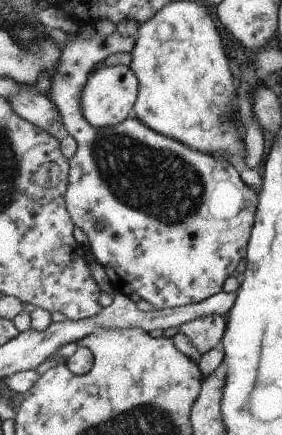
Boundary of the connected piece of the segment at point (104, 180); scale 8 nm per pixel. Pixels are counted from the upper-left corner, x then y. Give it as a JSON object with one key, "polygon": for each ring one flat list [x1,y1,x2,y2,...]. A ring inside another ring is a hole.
{"polygon":[[75,30,75,32,67,32,67,38,65,38,65,48,63,48,63,64,61,68,57,66,57,72,53,74,51,86,45,94,41,96,50,98,59,108,61,118,66,129,66,134,71,135,77,143,77,150,75,156,70,158,72,162,72,168,70,170,70,184,67,192,67,208,68,212,72,215,72,219,76,221,77,228,87,243,89,252,97,259,99,264,103,265,103,270,109,278,109,282,112,284,113,292,121,293,124,295,137,294,141,296,145,302,149,302,153,306,154,310,173,309,179,307,192,306,193,304,201,303,207,300,210,296,216,295,223,291,223,285,227,276,233,274,233,270,237,268,239,260,245,256,245,248,248,248,247,242,251,242,249,234,252,234,253,226,253,210,257,208,257,190,247,186,239,176,237,171,226,160,219,160,202,152,197,152,181,144,181,141,173,140,168,136,163,136,161,133,155,132,149,128,143,121,137,120,135,116,129,116,123,123,119,123,113,127,96,128,93,124,89,124,89,120,84,114,84,90,88,86,89,75,110,54,117,52,132,51,134,47,133,37,121,36,117,32,109,34,109,36,101,36,97,30,89,30,89,36,79,36,81,32],[97,220,103,221,104,227,101,230,96,229]]}

